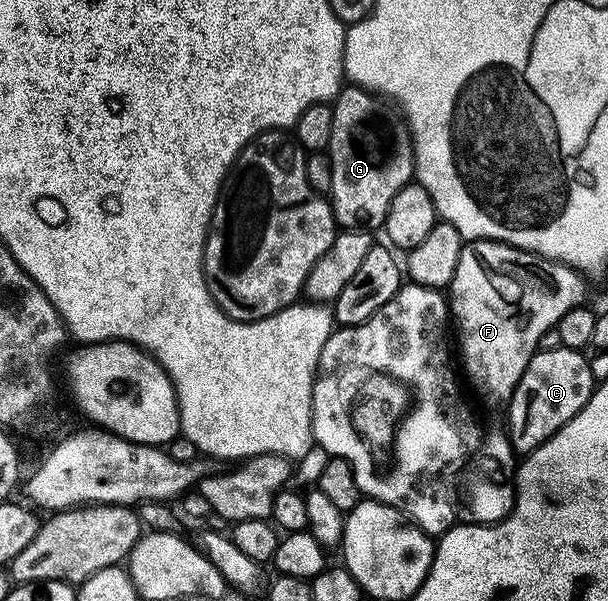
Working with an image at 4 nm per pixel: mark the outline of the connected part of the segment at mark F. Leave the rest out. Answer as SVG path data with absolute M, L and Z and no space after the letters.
M480 239L470 241L463 246L462 256L459 257L459 265L455 270L455 277L448 288L448 302L452 312L453 322L456 324L456 339L462 342L462 355L466 358L466 375L470 378L470 383L482 394L482 399L486 403L491 403L494 407L505 408L512 401L532 357L538 354L538 346L543 335L549 330L557 328L558 323L564 320L572 310L578 307L587 306L586 298L590 295L590 287L587 276L580 271L573 271L570 267L565 267L562 263L555 263L552 259L544 259L540 255L531 255L529 251L522 251L519 247L510 247L507 243L495 243L493 239Z

